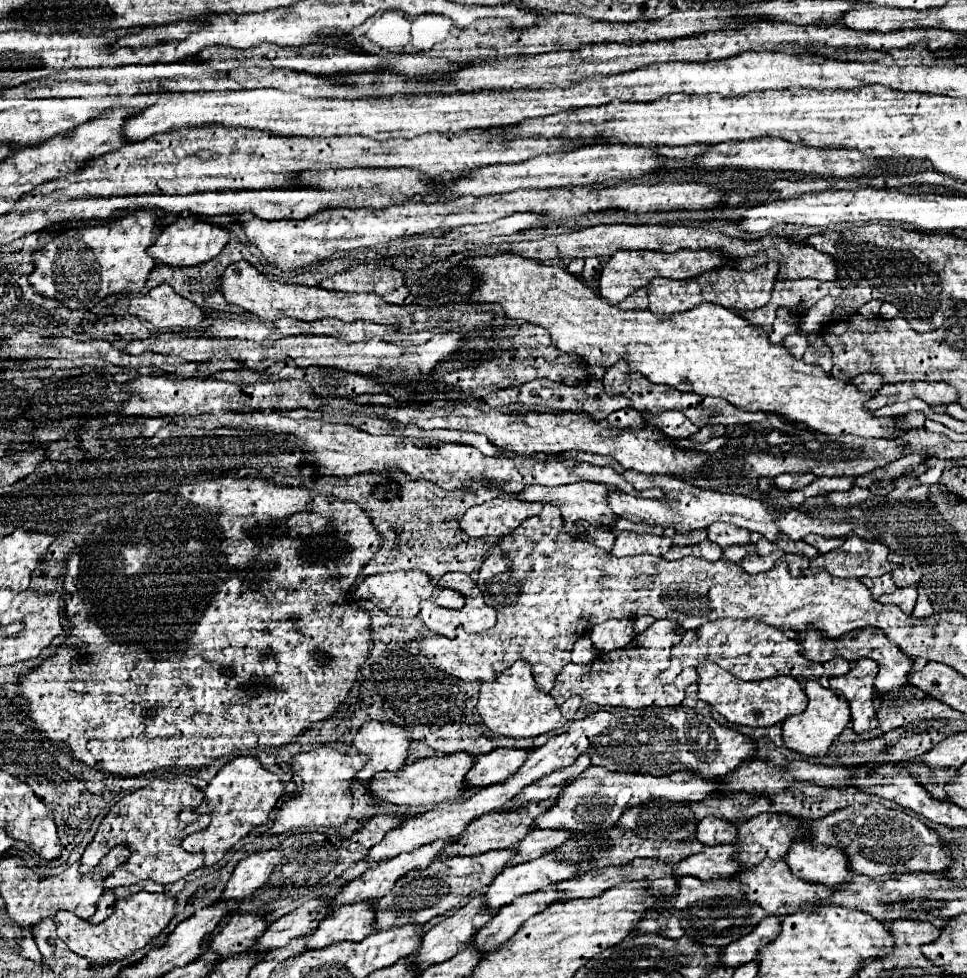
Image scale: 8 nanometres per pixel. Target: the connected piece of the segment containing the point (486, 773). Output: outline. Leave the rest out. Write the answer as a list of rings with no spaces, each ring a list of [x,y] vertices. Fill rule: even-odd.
[[[494,749],[492,753],[478,755],[474,767],[466,773],[466,785],[486,787],[506,781],[526,761],[526,749]]]

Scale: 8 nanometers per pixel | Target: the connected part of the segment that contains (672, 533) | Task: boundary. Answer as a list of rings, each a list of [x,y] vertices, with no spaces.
[[[664,529],[664,535],[672,539],[674,545],[696,545],[706,539],[708,531],[690,531],[690,533],[678,533],[676,529]]]

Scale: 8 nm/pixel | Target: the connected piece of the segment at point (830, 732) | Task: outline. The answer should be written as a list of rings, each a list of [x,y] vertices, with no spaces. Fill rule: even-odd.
[[[812,679],[806,681],[804,691],[808,697],[808,707],[804,713],[794,715],[782,723],[782,737],[784,737],[784,743],[788,745],[788,749],[792,749],[792,751],[798,751],[808,757],[824,757],[828,747],[832,745],[832,741],[846,729],[846,725],[850,721],[850,707],[840,691],[826,689]]]

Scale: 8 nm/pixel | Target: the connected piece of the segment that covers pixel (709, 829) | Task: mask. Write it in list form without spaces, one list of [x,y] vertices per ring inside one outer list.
[[[710,815],[698,823],[694,837],[704,845],[714,847],[714,845],[734,843],[736,833],[738,833],[738,827],[734,823],[730,823],[728,819],[720,819],[720,817]]]

